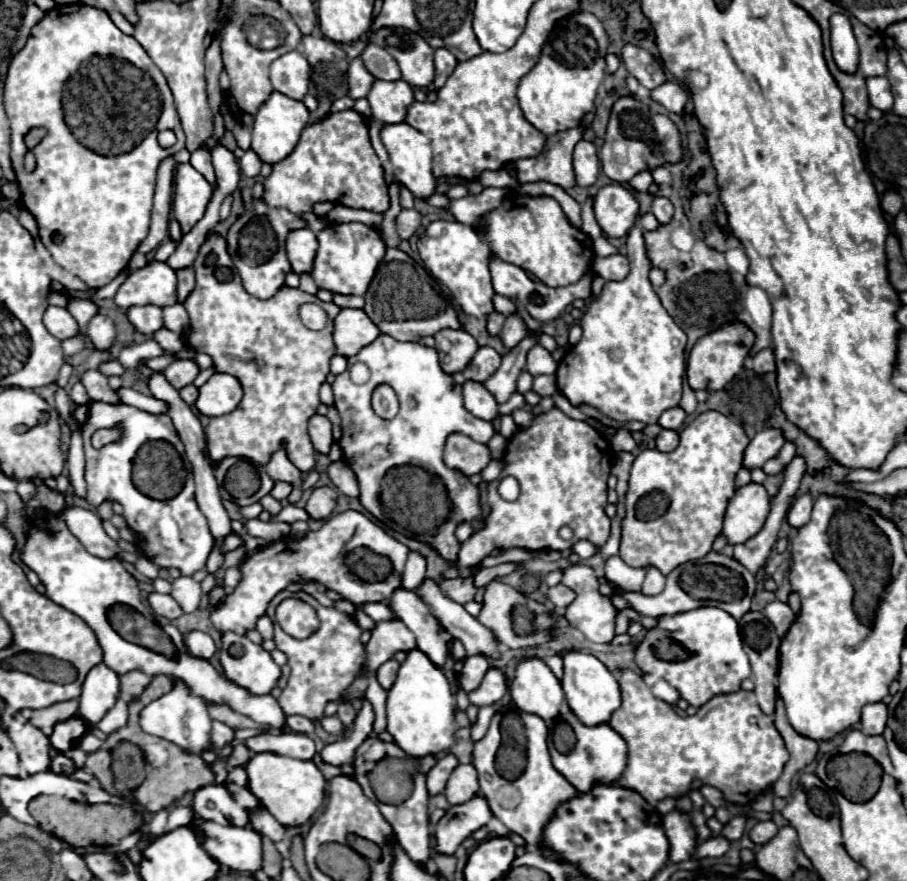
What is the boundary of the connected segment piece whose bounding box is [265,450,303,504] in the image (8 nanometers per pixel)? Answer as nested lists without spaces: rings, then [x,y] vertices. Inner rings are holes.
[[[279,450],[279,452],[273,454],[273,458],[269,460],[269,464],[265,466],[265,472],[271,476],[271,480],[281,480],[281,482],[291,484],[293,490],[291,490],[291,494],[287,496],[287,500],[289,500],[291,504],[295,504],[295,502],[301,498],[301,494],[303,494],[303,490],[301,490],[303,476],[301,476],[301,472],[289,462],[289,458],[285,456],[283,450]]]

